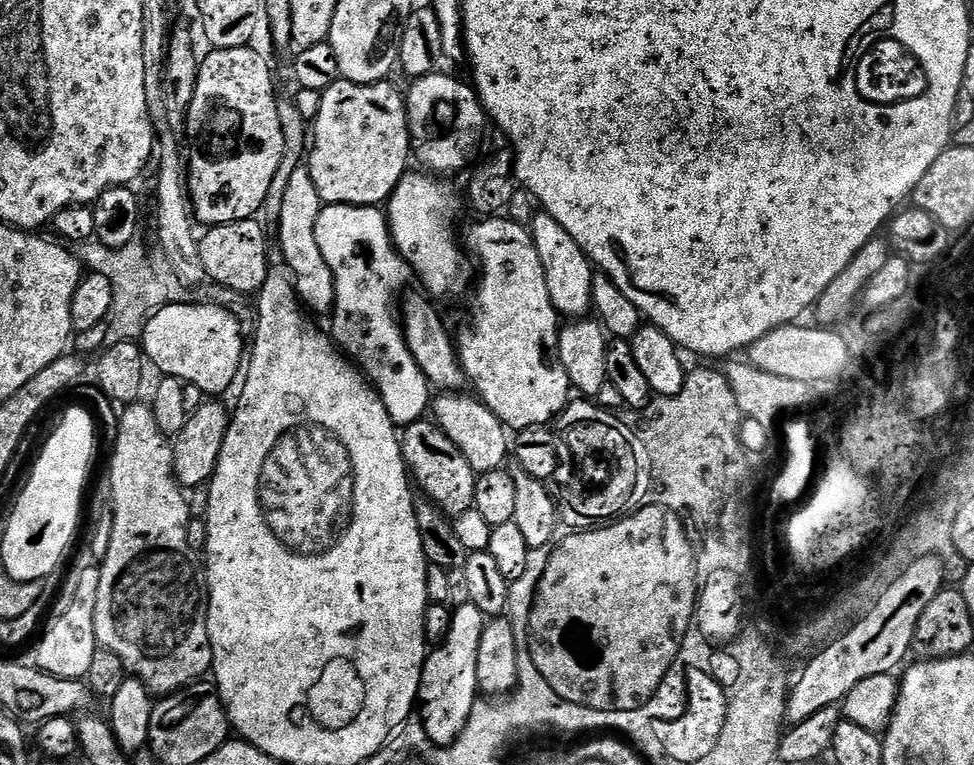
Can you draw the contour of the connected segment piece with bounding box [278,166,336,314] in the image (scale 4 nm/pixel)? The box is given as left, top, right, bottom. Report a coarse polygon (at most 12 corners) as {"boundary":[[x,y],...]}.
{"boundary":[[294,170],[278,243],[300,303],[328,314],[336,283],[316,223],[318,186]]}

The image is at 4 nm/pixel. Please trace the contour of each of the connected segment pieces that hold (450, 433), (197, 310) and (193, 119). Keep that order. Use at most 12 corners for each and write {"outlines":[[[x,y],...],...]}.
{"outlines":[[[460,390],[430,405],[476,473],[510,460],[509,429]],[[173,302],[142,349],[216,398],[241,375],[245,329],[215,302]],[[267,58],[200,61],[187,195],[204,226],[253,219],[282,163]]]}

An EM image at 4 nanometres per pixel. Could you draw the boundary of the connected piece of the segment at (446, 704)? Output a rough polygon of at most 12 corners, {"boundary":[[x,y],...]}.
{"boundary":[[453,611],[427,653],[418,716],[434,745],[459,738],[478,699],[484,612]]}

